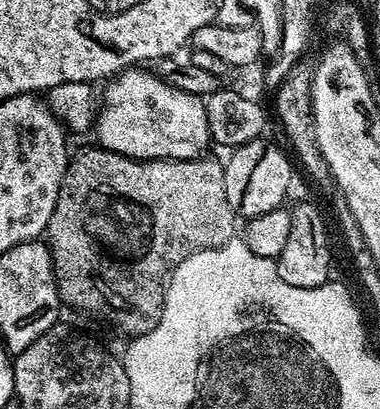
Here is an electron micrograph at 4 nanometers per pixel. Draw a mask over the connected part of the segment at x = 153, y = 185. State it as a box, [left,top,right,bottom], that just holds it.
[45,147,236,339]

